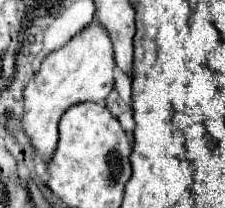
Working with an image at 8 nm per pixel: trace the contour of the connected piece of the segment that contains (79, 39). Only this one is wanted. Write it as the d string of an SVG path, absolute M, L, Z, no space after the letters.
M94 19L86 29L82 29L80 33L76 33L64 47L52 51L40 65L40 71L34 75L34 79L26 85L24 89L24 131L30 137L32 145L36 151L42 153L44 161L48 161L52 157L52 153L56 151L56 143L58 143L58 123L62 119L62 115L76 103L82 101L94 101L94 103L104 103L104 99L110 95L110 91L114 89L114 53L112 53L112 41L108 31L98 23L98 19Z

